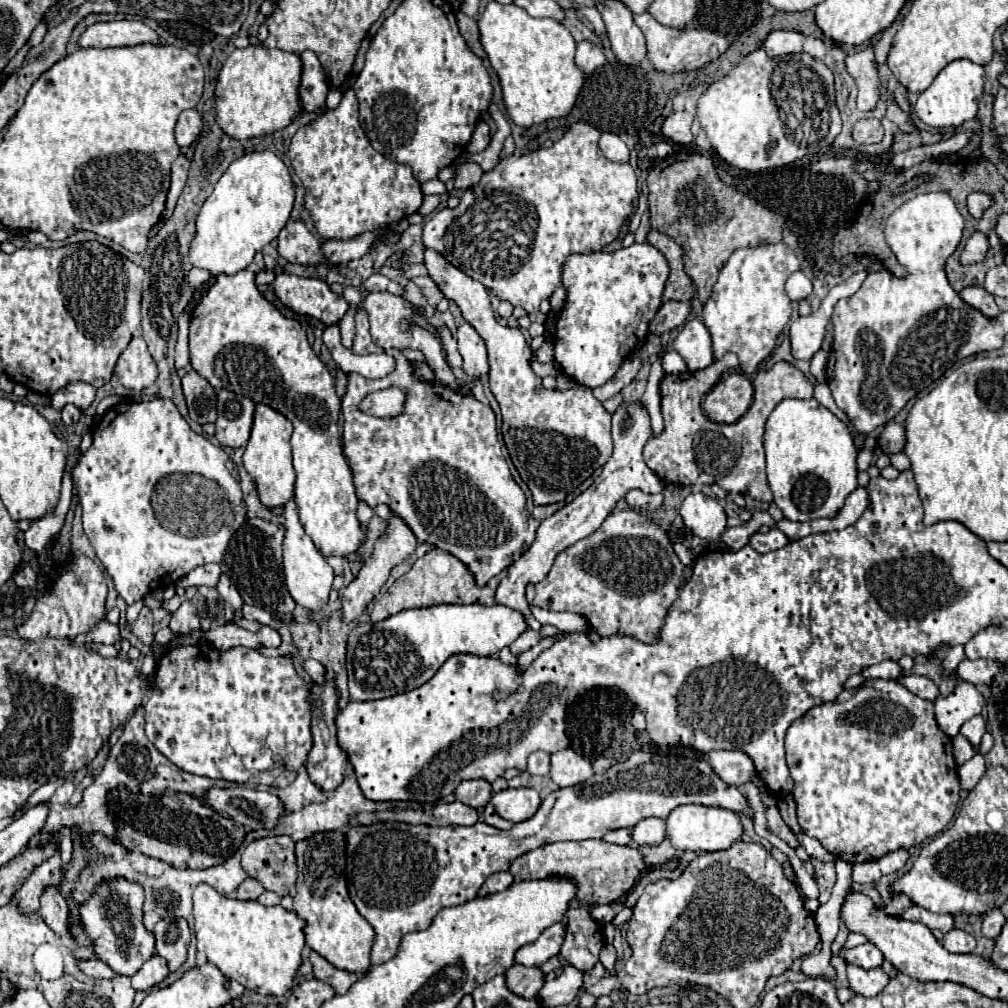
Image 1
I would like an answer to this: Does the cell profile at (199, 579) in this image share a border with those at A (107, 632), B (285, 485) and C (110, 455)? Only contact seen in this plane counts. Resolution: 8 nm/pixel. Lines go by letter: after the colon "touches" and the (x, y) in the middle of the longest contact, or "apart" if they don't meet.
A: apart
B: apart
C: touches (197, 567)

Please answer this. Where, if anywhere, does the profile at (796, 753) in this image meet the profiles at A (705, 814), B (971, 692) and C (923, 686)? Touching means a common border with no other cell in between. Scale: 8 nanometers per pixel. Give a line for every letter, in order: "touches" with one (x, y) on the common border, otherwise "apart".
A: apart
B: touches (937, 722)
C: touches (913, 692)

